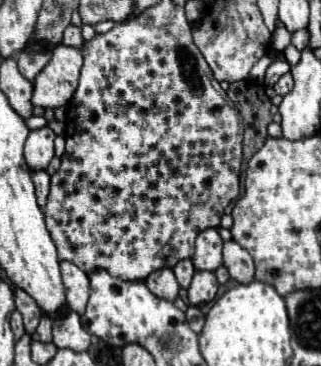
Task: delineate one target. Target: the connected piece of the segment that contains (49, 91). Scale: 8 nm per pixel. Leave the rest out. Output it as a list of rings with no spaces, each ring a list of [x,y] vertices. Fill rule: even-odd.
[[[59,44],[53,50],[53,56],[47,62],[47,66],[37,74],[33,82],[35,90],[31,102],[43,108],[65,106],[77,88],[81,66],[83,66],[81,50]]]

